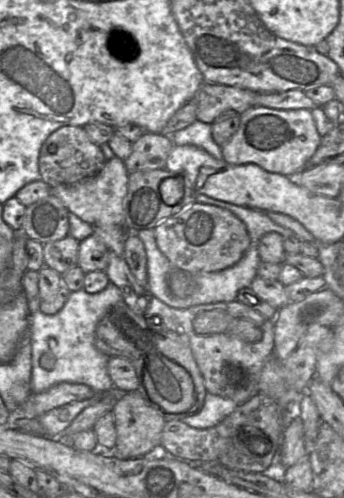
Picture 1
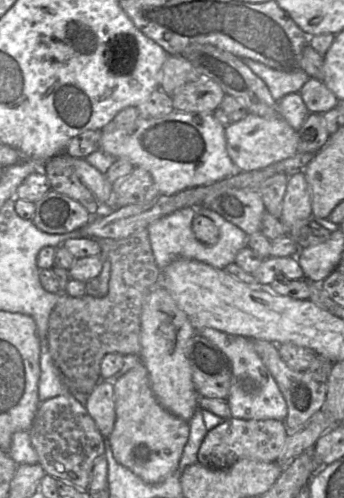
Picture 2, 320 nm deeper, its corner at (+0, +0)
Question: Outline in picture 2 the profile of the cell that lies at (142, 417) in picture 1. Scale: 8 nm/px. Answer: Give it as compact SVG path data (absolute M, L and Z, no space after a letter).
M140 363L120 377L114 384L116 420L108 436L113 457L143 481L162 482L179 466L189 437L187 421L165 410L155 398L146 367Z

